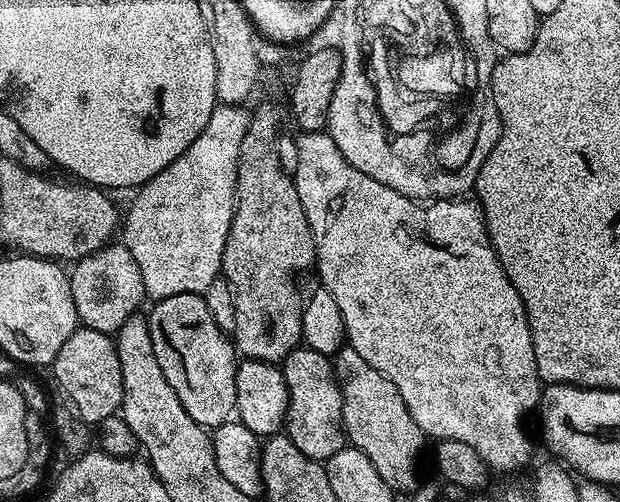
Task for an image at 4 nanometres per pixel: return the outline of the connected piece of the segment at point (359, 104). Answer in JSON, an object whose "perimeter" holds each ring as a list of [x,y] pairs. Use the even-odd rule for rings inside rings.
{"perimeter":[[[351,63],[347,67],[347,79],[339,79],[335,83],[335,92],[329,101],[327,110],[326,132],[333,137],[337,149],[341,149],[341,157],[353,165],[353,169],[361,169],[365,177],[373,177],[373,181],[381,181],[381,185],[389,185],[389,189],[397,189],[405,197],[416,201],[434,201],[437,199],[453,199],[463,197],[474,188],[475,178],[493,145],[499,140],[499,114],[493,99],[481,98],[483,103],[483,127],[479,127],[479,147],[475,147],[475,159],[459,171],[459,175],[443,175],[443,179],[419,179],[419,175],[411,175],[411,171],[403,171],[399,163],[391,163],[391,151],[387,151],[387,143],[381,143],[379,119],[375,119],[375,103],[370,100],[369,85],[361,83],[359,63]]]}

